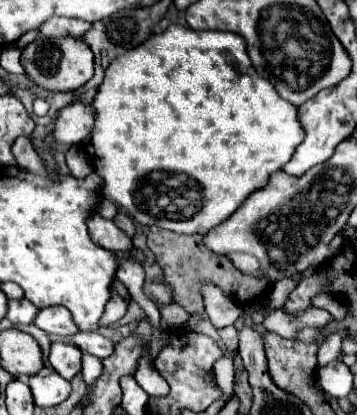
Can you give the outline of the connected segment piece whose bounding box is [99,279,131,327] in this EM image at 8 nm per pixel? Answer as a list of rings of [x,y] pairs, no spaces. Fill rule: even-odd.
[[[114,279],[113,285],[111,285],[111,298],[107,303],[107,309],[99,321],[99,327],[109,327],[111,323],[119,321],[123,315],[125,315],[125,309],[127,309],[127,303],[129,303],[129,293],[127,289],[123,287],[123,283],[118,279]]]

